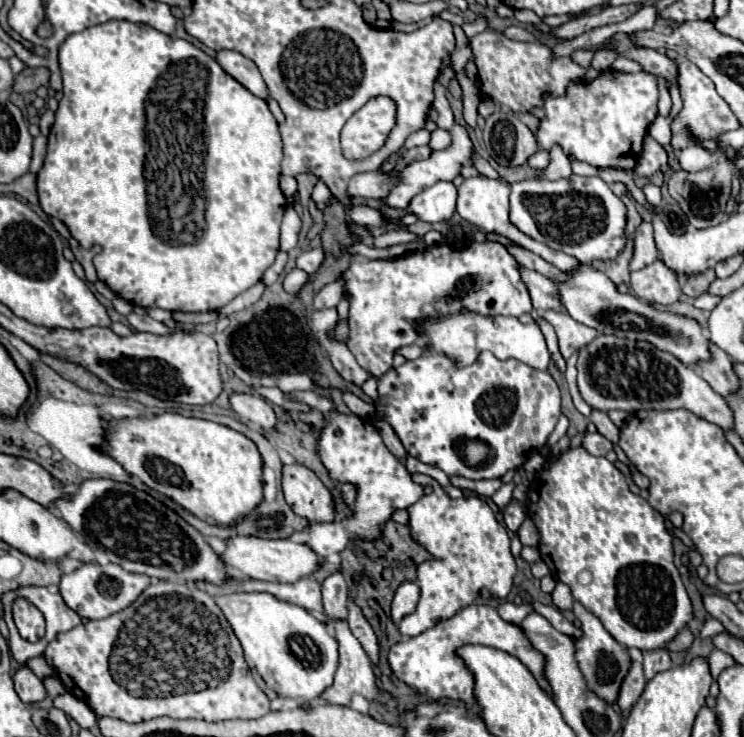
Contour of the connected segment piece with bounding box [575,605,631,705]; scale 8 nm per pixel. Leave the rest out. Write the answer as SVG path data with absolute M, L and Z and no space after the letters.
M575 605L575 617L581 621L581 631L583 631L581 639L575 641L575 659L577 659L577 665L583 673L583 679L589 687L589 691L593 691L599 699L605 699L605 703L613 705L619 697L621 683L623 683L623 679L625 679L625 675L629 673L629 667L631 667L629 649L623 647L621 643L617 643L607 633L603 623L595 615L591 615L585 607Z

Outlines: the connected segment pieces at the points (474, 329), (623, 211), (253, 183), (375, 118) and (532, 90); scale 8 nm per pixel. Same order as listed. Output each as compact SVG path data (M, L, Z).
M463 311L463 313L451 315L447 319L425 321L419 327L419 331L427 339L429 351L445 353L457 365L471 365L481 351L491 351L497 359L513 357L513 359L517 359L521 363L527 363L529 367L539 369L539 371L547 371L549 361L551 361L551 353L547 351L545 337L543 337L541 329L537 327L537 323L523 325L517 317L503 317L503 315L483 317L483 315L477 315L477 313Z
M579 177L559 181L517 181L511 183L509 223L521 233L545 243L551 249L577 257L581 263L615 259L625 249L627 207L599 177Z
M113 19L69 35L59 47L59 67L63 77L63 99L55 111L55 123L49 133L43 167L37 173L37 191L41 209L51 217L61 219L83 249L101 245L101 253L93 257L97 277L133 305L193 313L219 311L239 293L253 287L275 261L279 251L281 217L287 203L283 191L279 189L283 155L281 135L267 103L255 97L249 89L241 87L241 83L237 83L231 75L225 75L225 69L217 63L217 59L193 43L165 35L145 23L129 23L125 19Z
M373 97L343 127L341 149L347 159L359 161L381 149L395 127L397 105L389 97Z
M491 29L471 37L473 61L479 71L479 85L485 95L495 103L507 105L511 111L529 111L531 107L543 107L543 93L565 93L569 81L577 81L585 75L585 69L573 63L569 57L557 59L543 43L519 43L507 39L503 33Z

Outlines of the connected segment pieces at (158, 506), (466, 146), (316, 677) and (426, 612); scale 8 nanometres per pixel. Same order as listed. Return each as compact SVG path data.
M85 479L79 483L77 493L67 499L57 499L53 505L57 515L67 521L97 555L121 565L129 573L143 573L167 581L209 581L213 585L233 579L221 555L215 553L195 527L161 501L129 483L117 483L113 479Z
M453 125L453 127L449 129L449 133L451 133L451 145L449 145L449 147L445 147L445 149L441 149L441 151L431 151L429 159L413 161L413 163L409 163L409 165L401 171L401 177L399 177L399 181L397 181L395 187L393 187L393 197L385 197L385 199L383 199L383 203L385 203L387 207L393 207L393 209L407 209L409 203L411 203L411 199L413 199L413 195L421 193L421 191L423 191L425 187L429 187L429 185L435 185L437 179L439 179L439 181L453 181L453 179L457 177L457 173L461 171L463 165L473 165L475 147L473 147L473 143L471 143L471 137L469 137L467 129L461 127L461 125Z
M233 593L217 597L215 601L233 627L245 659L279 697L301 699L303 707L311 707L311 703L315 703L321 693L333 685L333 675L339 663L337 641L309 611L277 601L269 593Z
M435 483L433 493L409 505L407 513L407 525L411 529L413 541L425 547L431 559L417 567L421 597L415 611L401 619L401 635L419 635L425 629L433 627L437 621L453 617L461 607L471 605L481 591L489 591L497 599L505 599L509 595L517 571L515 559L509 549L509 535L483 499L475 495L451 499Z

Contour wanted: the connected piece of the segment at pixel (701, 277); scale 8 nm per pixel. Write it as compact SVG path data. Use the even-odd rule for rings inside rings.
M709 269L709 271L703 271L703 273L697 273L697 275L683 275L681 279L681 289L687 297L697 297L701 293L707 291L707 287L715 281L715 271Z

